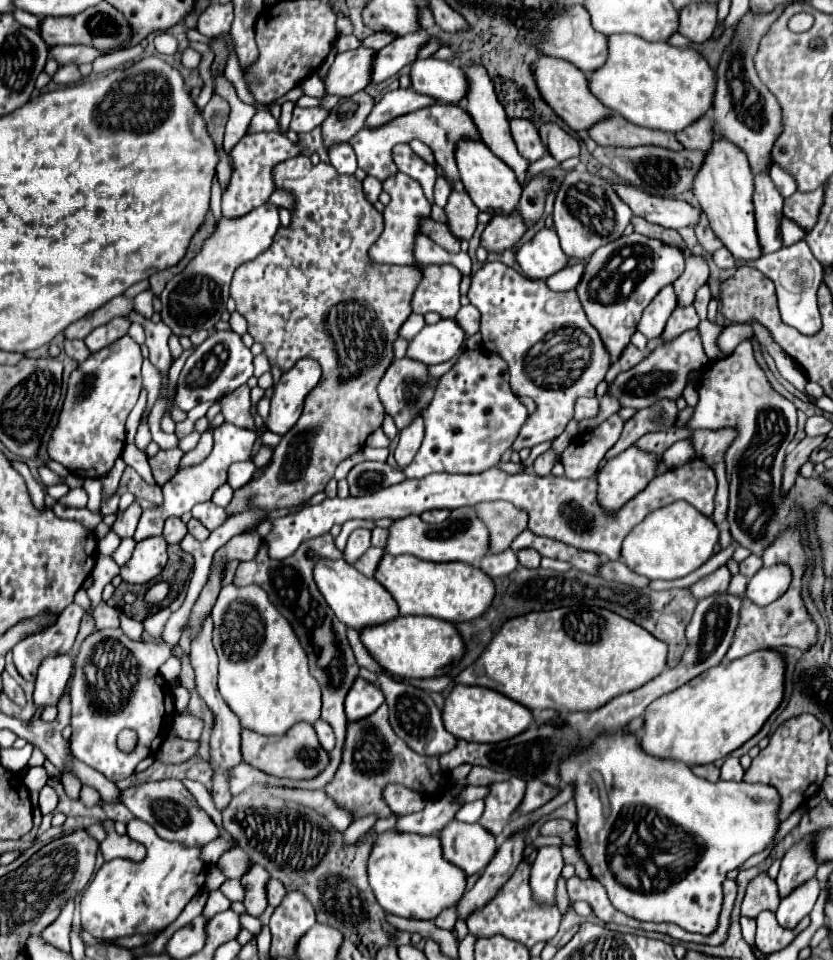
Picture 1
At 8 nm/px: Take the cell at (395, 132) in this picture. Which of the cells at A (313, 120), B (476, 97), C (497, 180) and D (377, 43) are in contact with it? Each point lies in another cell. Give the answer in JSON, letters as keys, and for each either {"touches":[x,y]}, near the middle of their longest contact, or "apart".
{"A":"apart","B":{"touches":[473,121]},"C":{"touches":[455,154]},"D":"apart"}

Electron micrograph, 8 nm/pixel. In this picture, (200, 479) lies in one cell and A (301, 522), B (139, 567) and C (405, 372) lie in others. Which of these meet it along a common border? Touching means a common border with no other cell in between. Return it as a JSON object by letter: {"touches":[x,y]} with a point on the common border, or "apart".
{"A":"apart","B":{"touches":[149,536]},"C":"apart"}

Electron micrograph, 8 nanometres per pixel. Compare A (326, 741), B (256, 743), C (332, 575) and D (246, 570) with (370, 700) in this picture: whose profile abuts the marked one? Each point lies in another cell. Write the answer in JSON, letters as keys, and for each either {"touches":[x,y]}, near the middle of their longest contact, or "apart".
{"A":"apart","B":"apart","C":"apart","D":{"touches":[345,696]}}

